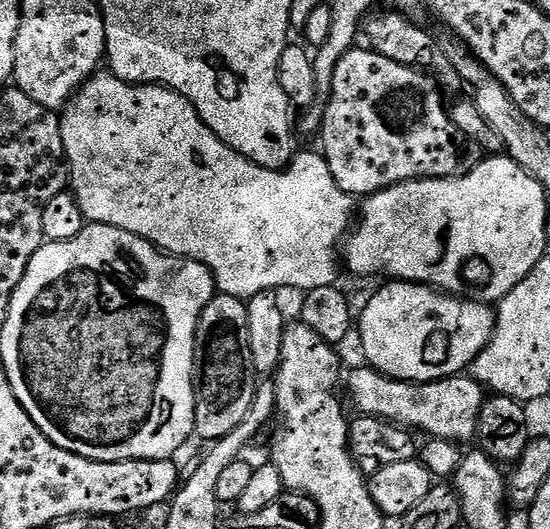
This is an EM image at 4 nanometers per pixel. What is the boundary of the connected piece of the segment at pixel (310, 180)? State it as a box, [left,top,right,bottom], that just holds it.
[60,71,355,299]

